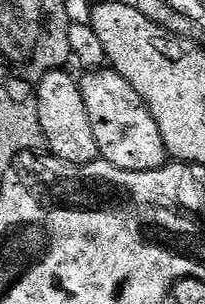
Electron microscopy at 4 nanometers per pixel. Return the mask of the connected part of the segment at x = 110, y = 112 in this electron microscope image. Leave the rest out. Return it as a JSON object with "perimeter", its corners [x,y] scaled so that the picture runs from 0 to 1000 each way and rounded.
{"perimeter":[[[449,227],[424,237],[429,250],[405,250],[390,260],[390,289],[400,293],[400,319],[420,332],[420,372],[439,372],[439,411],[459,421],[459,464],[468,467],[468,493],[507,523],[541,533],[566,549],[590,549],[624,563],[746,563],[805,546],[800,523],[810,526],[810,500],[800,490],[800,464],[790,457],[790,438],[780,434],[780,414],[771,398],[741,378],[741,362],[722,355],[702,322],[683,316],[683,306],[644,289],[644,273],[580,247],[566,234],[541,227]]]}

